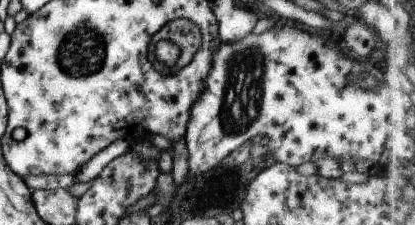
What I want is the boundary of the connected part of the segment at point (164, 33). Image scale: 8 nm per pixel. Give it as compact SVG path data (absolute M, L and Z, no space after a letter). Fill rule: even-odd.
M175 19L166 22L160 30L150 38L147 47L147 60L150 62L150 46L154 46L159 41L169 41L176 45L180 50L180 57L172 68L164 66L152 66L155 72L162 75L174 75L176 72L185 68L190 60L193 60L197 49L201 46L201 34L196 24L189 22L187 19Z

